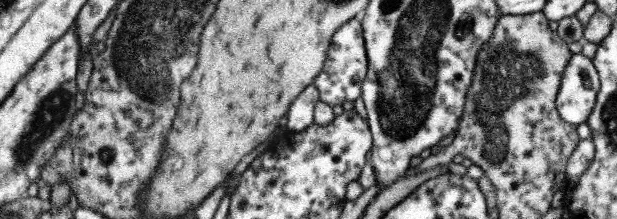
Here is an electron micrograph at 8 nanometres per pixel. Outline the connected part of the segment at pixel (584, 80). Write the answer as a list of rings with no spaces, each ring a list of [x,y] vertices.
[[[580,53],[572,54],[556,93],[557,115],[565,123],[583,124],[595,103],[598,87],[599,77],[592,61]]]

